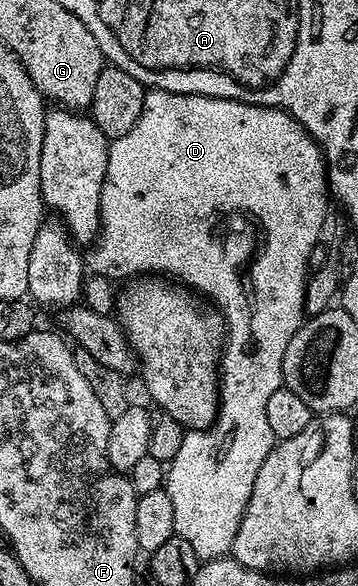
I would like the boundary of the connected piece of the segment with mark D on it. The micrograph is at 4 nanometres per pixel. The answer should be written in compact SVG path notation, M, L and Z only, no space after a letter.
M148 89L142 113L134 127L122 138L112 139L108 146L106 179L102 183L100 204L100 231L86 253L87 272L110 279L114 283L124 283L141 275L167 275L197 294L205 293L213 301L209 302L219 310L224 319L226 336L224 352L220 358L220 410L216 413L216 421L208 429L187 430L178 453L166 465L166 488L170 495L170 503L174 503L174 534L186 539L186 543L194 547L194 555L198 555L201 562L231 554L234 535L242 523L242 515L248 506L254 479L258 479L258 467L262 467L266 455L270 455L270 451L277 444L276 436L270 431L270 422L266 419L266 403L270 400L270 395L274 395L274 391L278 391L284 384L282 371L284 352L292 336L300 330L300 326L306 320L304 288L310 274L308 260L311 259L312 252L318 249L322 223L330 215L328 201L330 202L330 190L324 152L318 142L282 109L247 105L241 101L221 97L182 95L165 89Z

